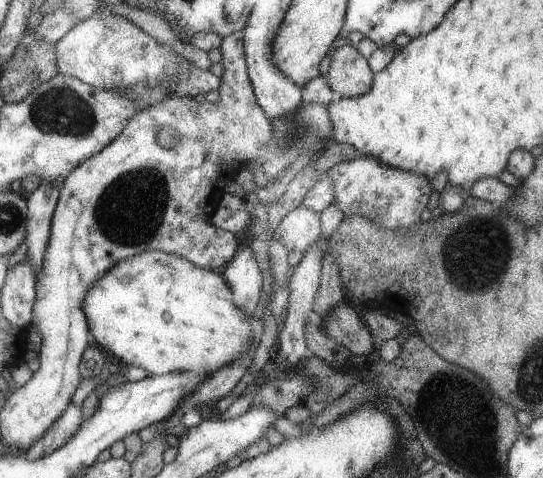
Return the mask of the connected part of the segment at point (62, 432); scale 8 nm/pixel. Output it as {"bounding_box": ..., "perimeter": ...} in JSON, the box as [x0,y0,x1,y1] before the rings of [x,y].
{"bounding_box":[26,403,82,461],"perimeter":[[[70,403],[70,407],[64,411],[64,415],[42,435],[42,439],[38,443],[34,443],[32,449],[28,449],[26,459],[36,461],[36,459],[50,455],[56,449],[64,447],[72,439],[72,435],[78,431],[82,420],[82,408]]]}

